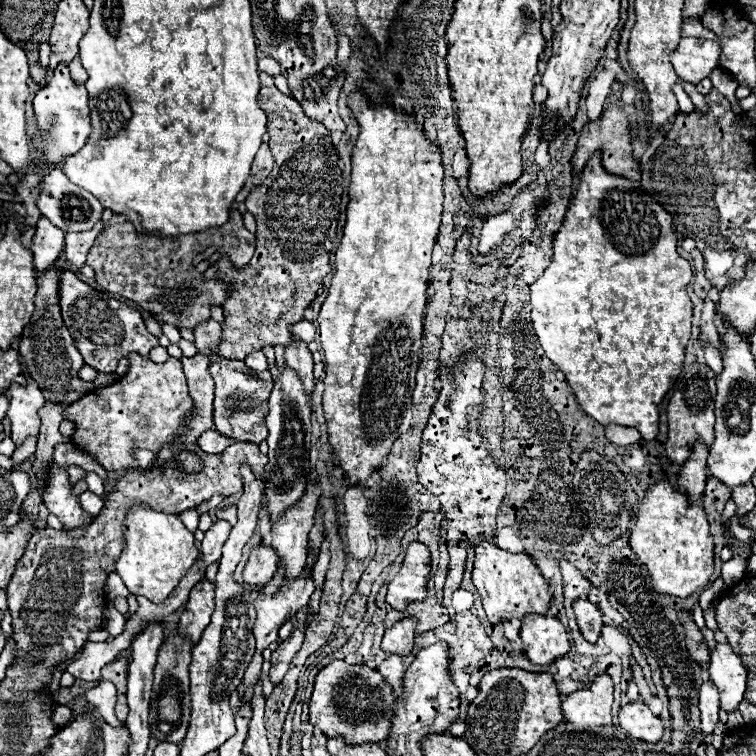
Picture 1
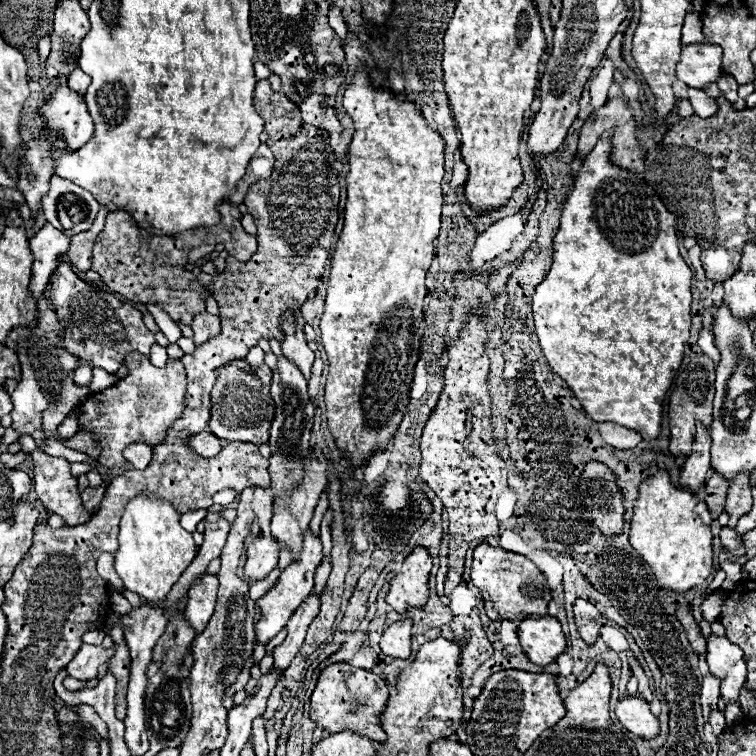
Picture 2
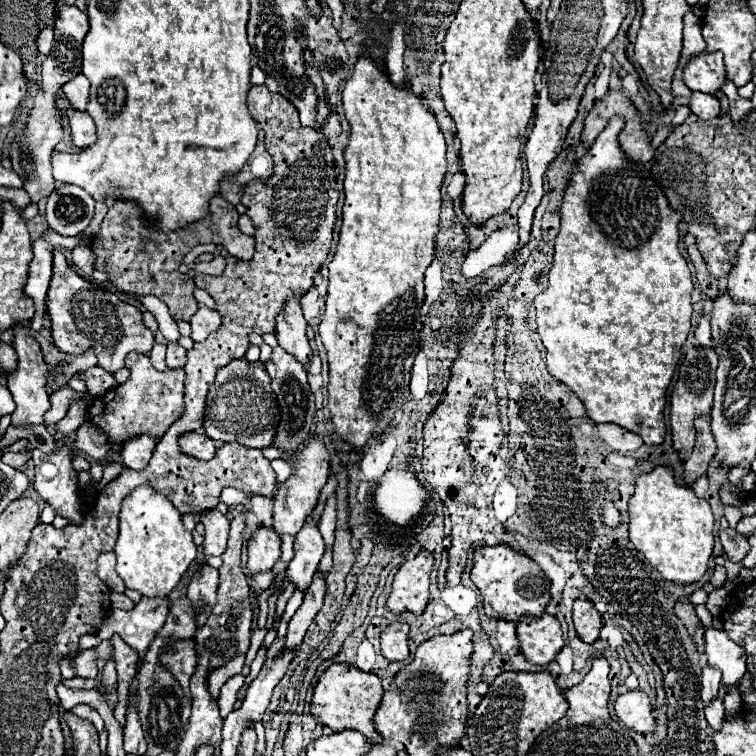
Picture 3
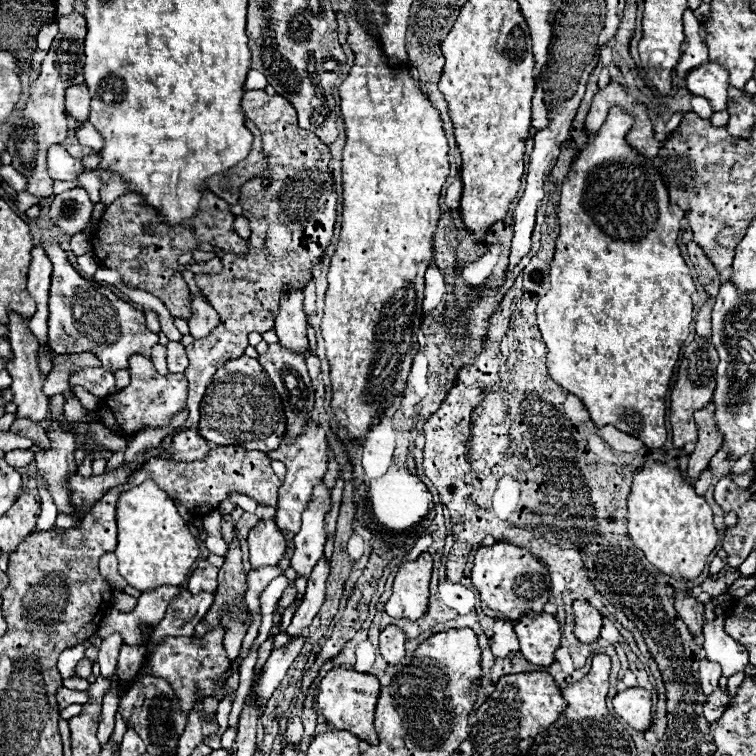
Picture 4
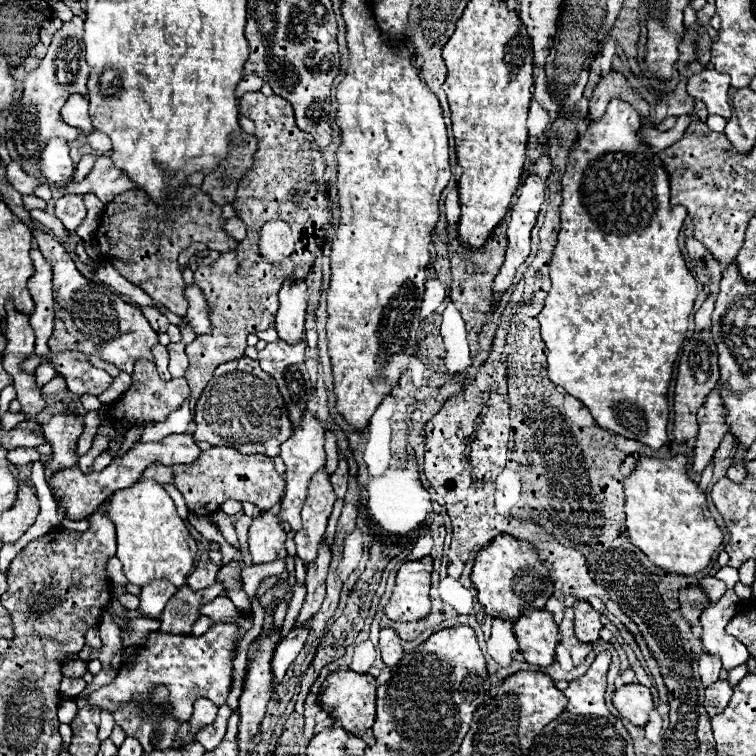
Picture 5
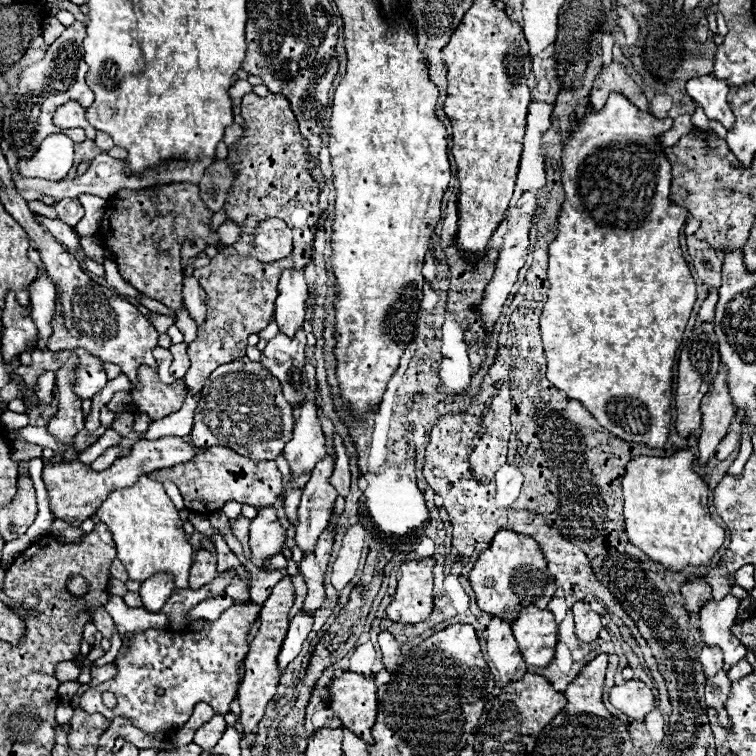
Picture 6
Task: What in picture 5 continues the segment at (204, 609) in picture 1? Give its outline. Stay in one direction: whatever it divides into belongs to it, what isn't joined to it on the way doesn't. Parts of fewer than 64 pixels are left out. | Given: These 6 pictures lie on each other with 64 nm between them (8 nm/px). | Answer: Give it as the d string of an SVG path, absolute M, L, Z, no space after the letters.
M204 552L204 554L198 558L198 562L196 562L194 572L188 576L188 588L192 588L192 590L202 590L202 588L214 584L218 570L220 570L220 568L210 560L208 552Z

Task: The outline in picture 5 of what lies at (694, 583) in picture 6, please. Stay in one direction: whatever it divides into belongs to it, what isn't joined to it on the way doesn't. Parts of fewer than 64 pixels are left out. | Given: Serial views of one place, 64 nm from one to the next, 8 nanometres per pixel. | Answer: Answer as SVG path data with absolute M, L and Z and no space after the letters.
M700 584L682 588L678 600L680 600L680 612L682 612L682 616L684 616L692 626L698 624L700 612L710 604L710 598L708 598L708 594L704 592L704 588L702 588Z

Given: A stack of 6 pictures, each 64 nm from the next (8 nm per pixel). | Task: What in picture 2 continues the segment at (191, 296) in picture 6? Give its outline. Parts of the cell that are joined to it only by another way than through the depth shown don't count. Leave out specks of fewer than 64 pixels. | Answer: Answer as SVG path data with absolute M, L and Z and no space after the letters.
M200 312L192 320L192 330L194 330L194 342L204 344L208 338L220 334L220 316Z

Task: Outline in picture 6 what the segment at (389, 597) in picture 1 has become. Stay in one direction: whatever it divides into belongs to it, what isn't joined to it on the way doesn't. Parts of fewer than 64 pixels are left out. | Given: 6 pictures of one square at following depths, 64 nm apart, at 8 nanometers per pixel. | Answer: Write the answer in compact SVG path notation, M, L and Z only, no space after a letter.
M408 560L400 566L400 580L392 604L386 608L386 614L392 622L400 624L418 624L430 616L434 606L434 582L432 570L436 560Z

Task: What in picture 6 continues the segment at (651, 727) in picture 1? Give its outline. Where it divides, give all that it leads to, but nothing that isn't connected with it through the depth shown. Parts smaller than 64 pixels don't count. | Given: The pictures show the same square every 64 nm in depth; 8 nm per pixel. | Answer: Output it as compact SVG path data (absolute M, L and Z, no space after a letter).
M626 680L624 684L612 686L608 698L614 708L618 708L636 722L642 722L644 716L654 708L652 690L640 680Z

